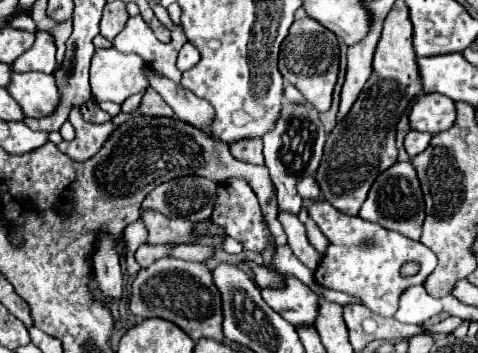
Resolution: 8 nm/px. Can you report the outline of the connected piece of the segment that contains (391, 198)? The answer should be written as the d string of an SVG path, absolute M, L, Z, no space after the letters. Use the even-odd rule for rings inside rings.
M410 160L406 162L396 162L394 166L390 166L388 170L384 170L382 176L378 176L368 192L366 202L360 208L360 218L370 220L370 222L378 222L388 230L396 230L400 234L404 234L406 238L418 240L420 232L422 232L422 222L424 222L424 196L420 190L420 182L414 170L414 164Z

